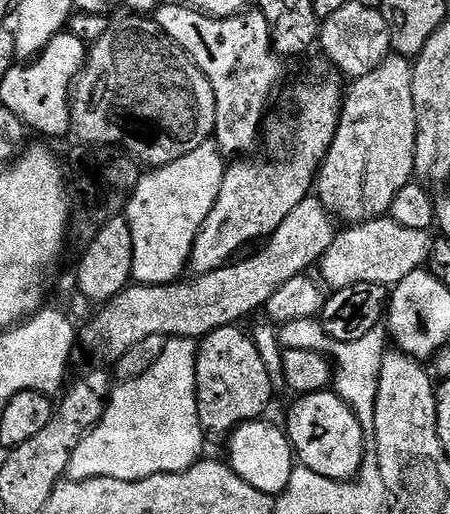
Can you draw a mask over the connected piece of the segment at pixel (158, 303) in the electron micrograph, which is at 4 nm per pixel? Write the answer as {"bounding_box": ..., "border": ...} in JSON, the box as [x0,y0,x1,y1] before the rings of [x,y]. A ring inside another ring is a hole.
{"bounding_box":[82,198,337,361],"border":[[[306,198],[287,215],[282,225],[278,225],[276,232],[268,236],[261,246],[265,247],[249,259],[241,258],[227,267],[189,278],[189,283],[129,285],[118,297],[103,304],[97,310],[100,312],[82,327],[83,346],[85,343],[90,350],[101,351],[109,361],[115,361],[145,337],[163,335],[199,341],[214,333],[214,329],[239,324],[244,321],[240,319],[254,314],[259,307],[267,308],[270,297],[274,297],[286,281],[311,272],[311,267],[313,270],[314,265],[319,264],[337,234],[337,220],[321,205],[319,198]]]}

